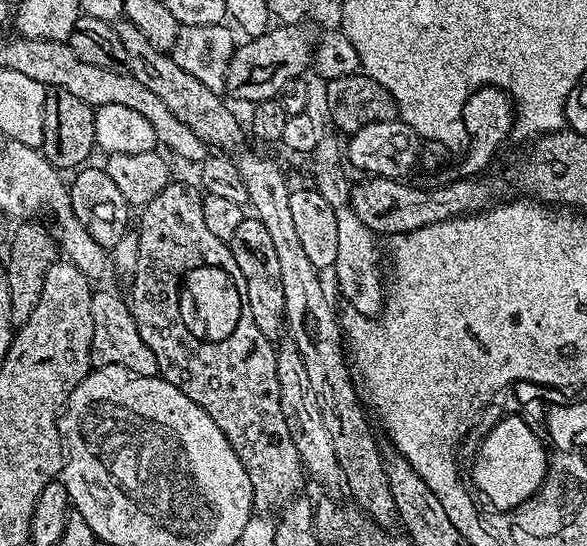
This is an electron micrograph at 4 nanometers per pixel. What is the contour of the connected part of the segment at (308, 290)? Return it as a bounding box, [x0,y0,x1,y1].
[114,19,397,527]

